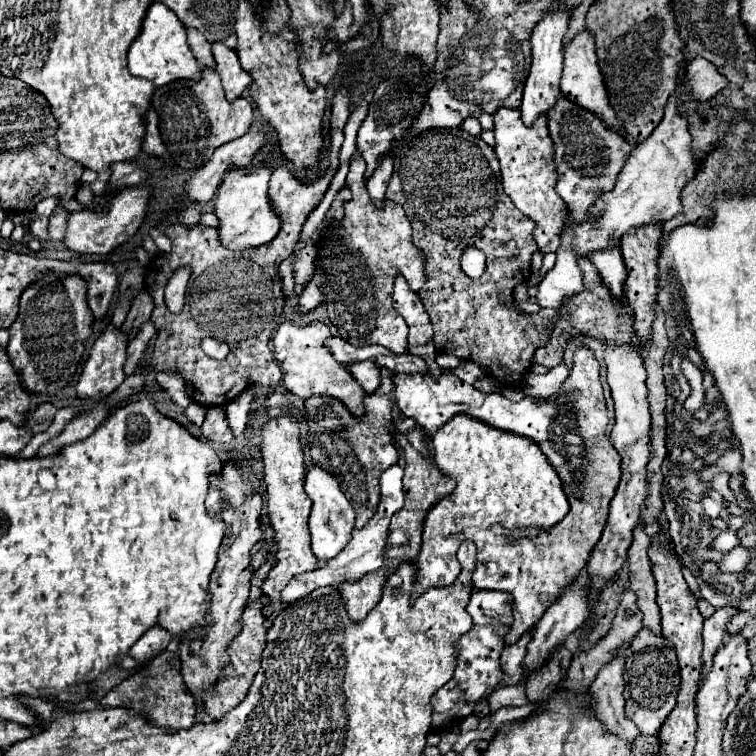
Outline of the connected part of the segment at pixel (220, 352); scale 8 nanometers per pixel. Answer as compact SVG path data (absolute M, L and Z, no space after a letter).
M206 338L206 340L202 342L202 350L204 350L210 358L214 358L214 360L224 360L224 358L228 356L228 352L230 352L224 342L218 342L218 340L214 340L214 338Z

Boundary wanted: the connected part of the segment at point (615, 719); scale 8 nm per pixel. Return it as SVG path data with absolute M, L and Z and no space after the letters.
M624 642L616 656L602 666L598 672L594 684L592 684L592 696L594 696L594 714L602 722L602 726L610 734L618 734L626 744L634 744L638 734L638 728L624 718L624 660L628 654L628 644Z

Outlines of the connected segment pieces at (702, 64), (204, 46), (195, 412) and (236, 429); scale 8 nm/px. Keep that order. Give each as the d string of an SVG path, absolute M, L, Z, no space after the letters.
M696 58L686 72L686 86L692 90L690 94L694 98L704 102L718 94L718 90L726 88L726 78L722 78L722 74L718 74L718 70L710 66L710 62L706 62L704 58Z
M188 30L188 44L190 44L196 60L198 60L204 68L212 68L212 70L214 70L214 58L212 58L210 44L206 42L206 38L204 38L202 34L198 34L198 30Z
M192 402L192 404L186 408L186 416L188 416L188 420L190 420L192 424L200 426L200 424L204 422L206 408L204 408L204 406L200 406L200 404L196 404L196 402Z
M244 390L240 396L236 396L232 402L226 404L226 414L228 414L228 426L232 434L240 436L246 428L248 422L248 412L250 412L250 402L254 398L254 390Z

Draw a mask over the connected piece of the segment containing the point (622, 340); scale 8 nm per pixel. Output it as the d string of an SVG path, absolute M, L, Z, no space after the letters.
M582 258L580 266L582 266L582 272L586 278L586 290L582 294L578 294L578 298L570 298L570 302L566 302L566 306L562 306L562 310L560 310L562 320L554 326L554 334L552 334L550 342L534 354L534 364L542 364L546 368L558 366L562 362L566 342L570 338L574 338L576 334L586 334L586 336L592 336L598 340L610 340L616 346L632 342L634 310L630 308L630 304L626 300L618 300L610 294L610 290L604 284L598 268L588 258Z

